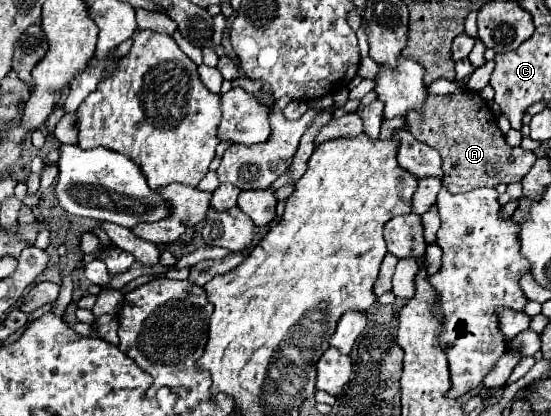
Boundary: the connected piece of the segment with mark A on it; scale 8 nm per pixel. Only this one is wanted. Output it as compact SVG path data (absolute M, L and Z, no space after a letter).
M459 91L451 95L427 95L421 113L407 113L407 129L417 141L437 149L443 157L443 185L453 193L477 187L495 187L499 183L521 181L535 163L535 153L521 147L509 147L497 127L495 115L477 91Z

